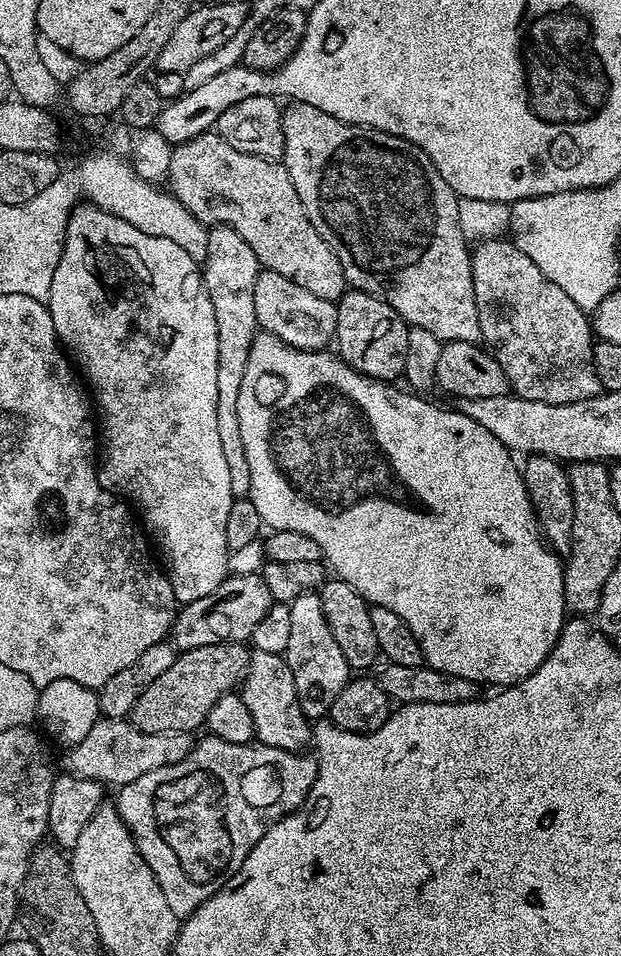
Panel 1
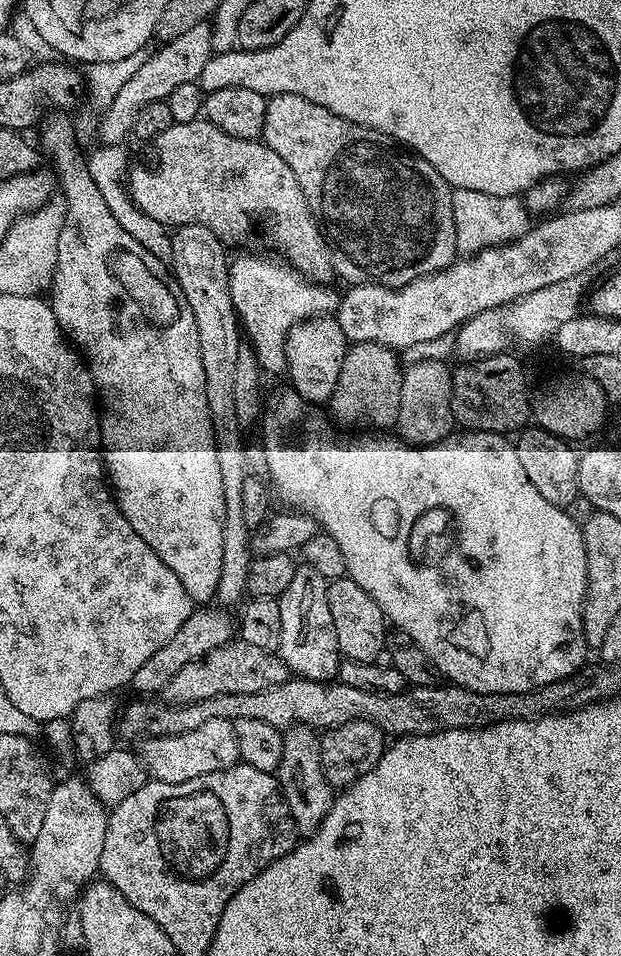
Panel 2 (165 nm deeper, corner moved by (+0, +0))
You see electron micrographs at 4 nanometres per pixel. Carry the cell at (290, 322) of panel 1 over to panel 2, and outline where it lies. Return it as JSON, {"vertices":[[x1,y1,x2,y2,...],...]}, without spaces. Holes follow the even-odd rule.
{"vertices":[[328,314,313,316,311,320,296,325,286,338,286,376,292,379,291,387,299,396,313,405,331,401,338,386,338,374,342,374,342,358,348,352,350,341,342,334,342,326]]}

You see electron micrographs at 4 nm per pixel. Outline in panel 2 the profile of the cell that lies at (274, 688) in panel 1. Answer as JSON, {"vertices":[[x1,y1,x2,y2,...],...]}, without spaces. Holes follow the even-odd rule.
{"vertices":[[293,726,284,732,282,742,282,762,278,769,280,788,284,792,284,801,297,833,317,832,326,818,334,799,332,783,322,770,320,736,307,726]]}

